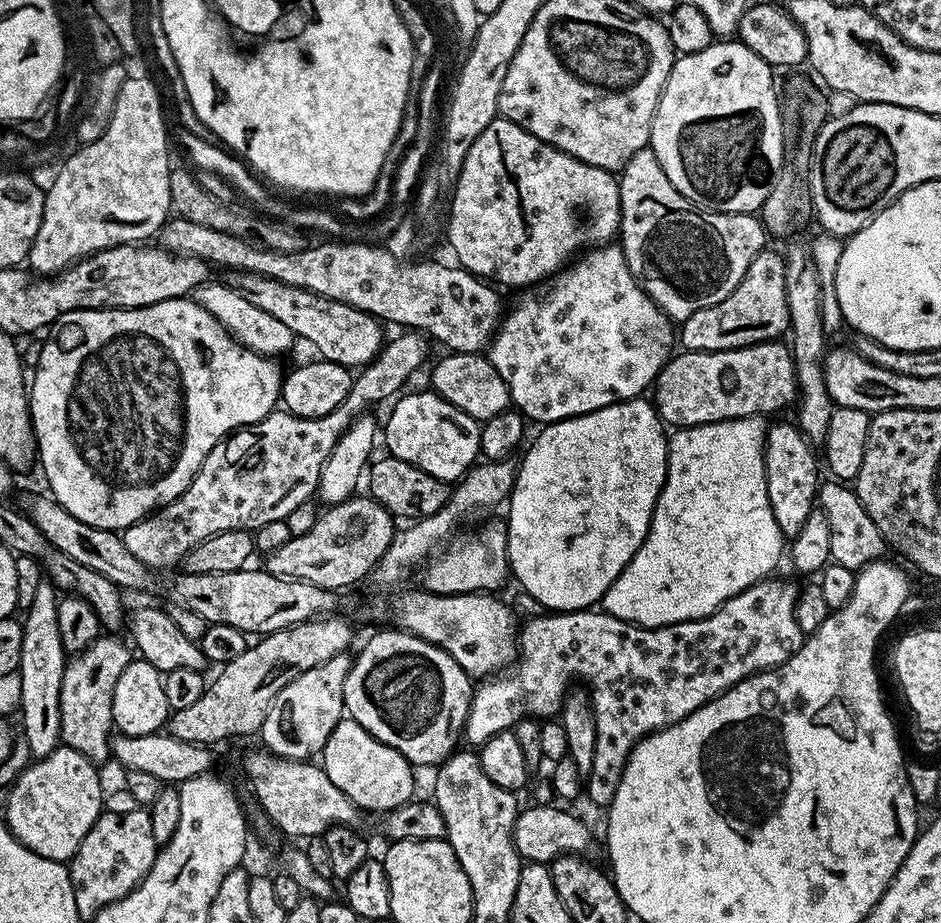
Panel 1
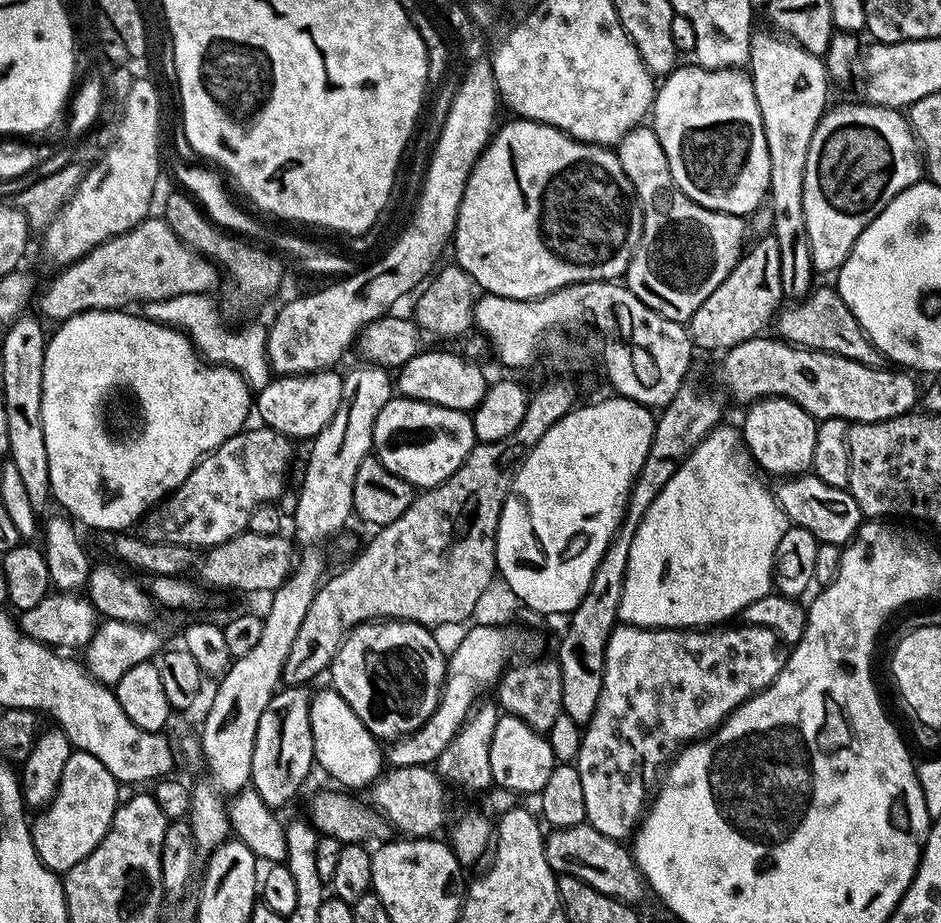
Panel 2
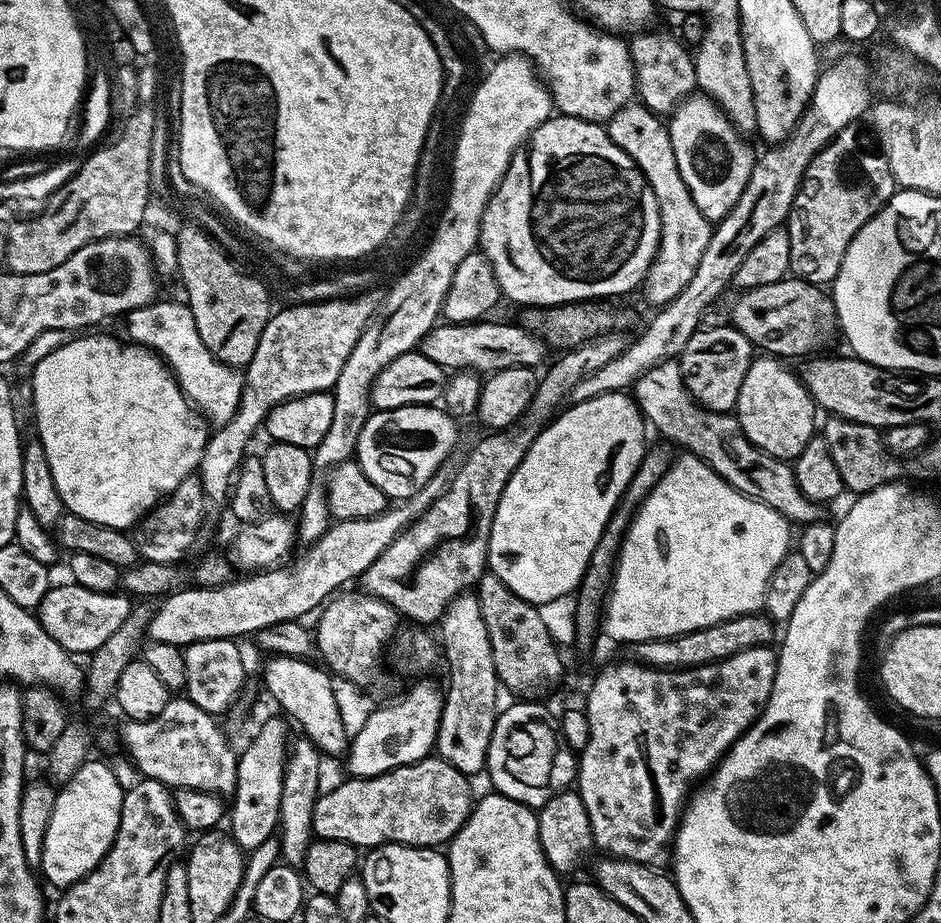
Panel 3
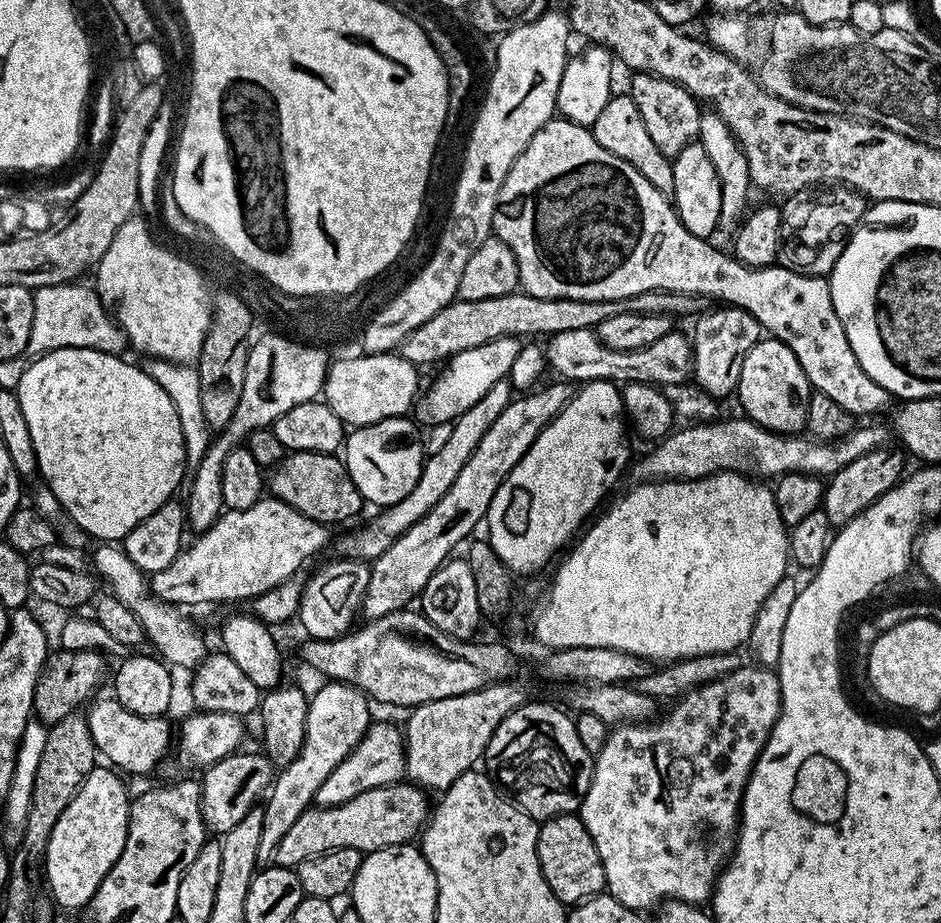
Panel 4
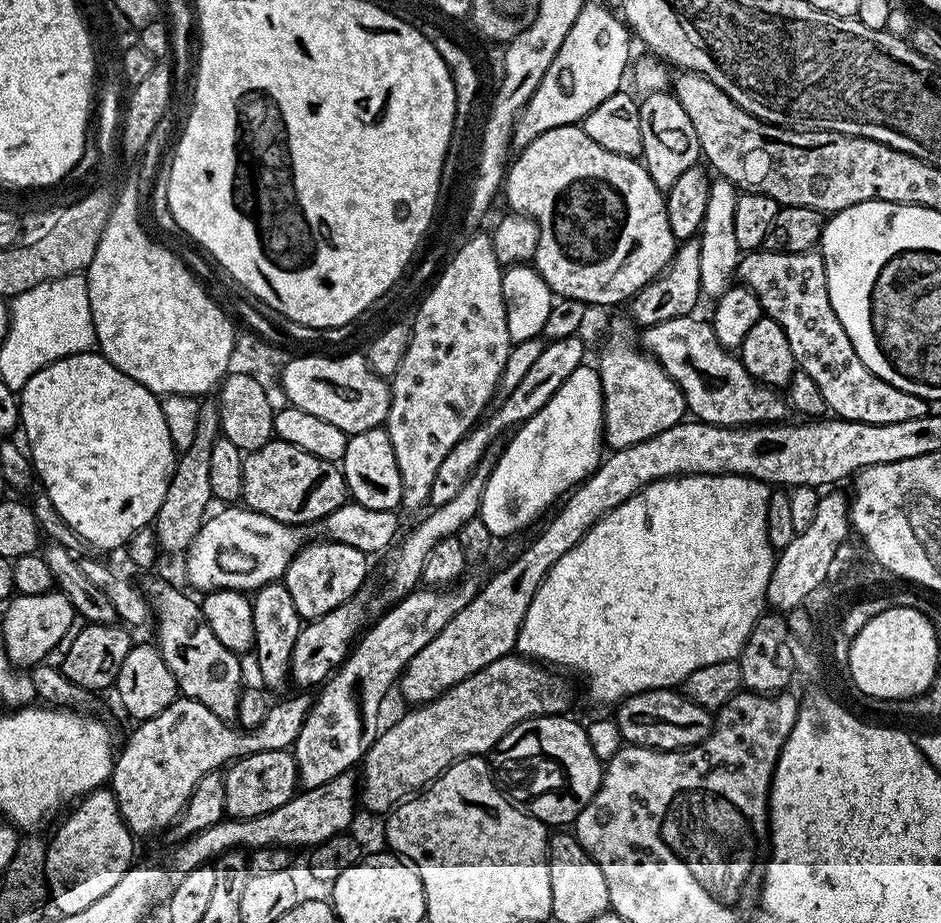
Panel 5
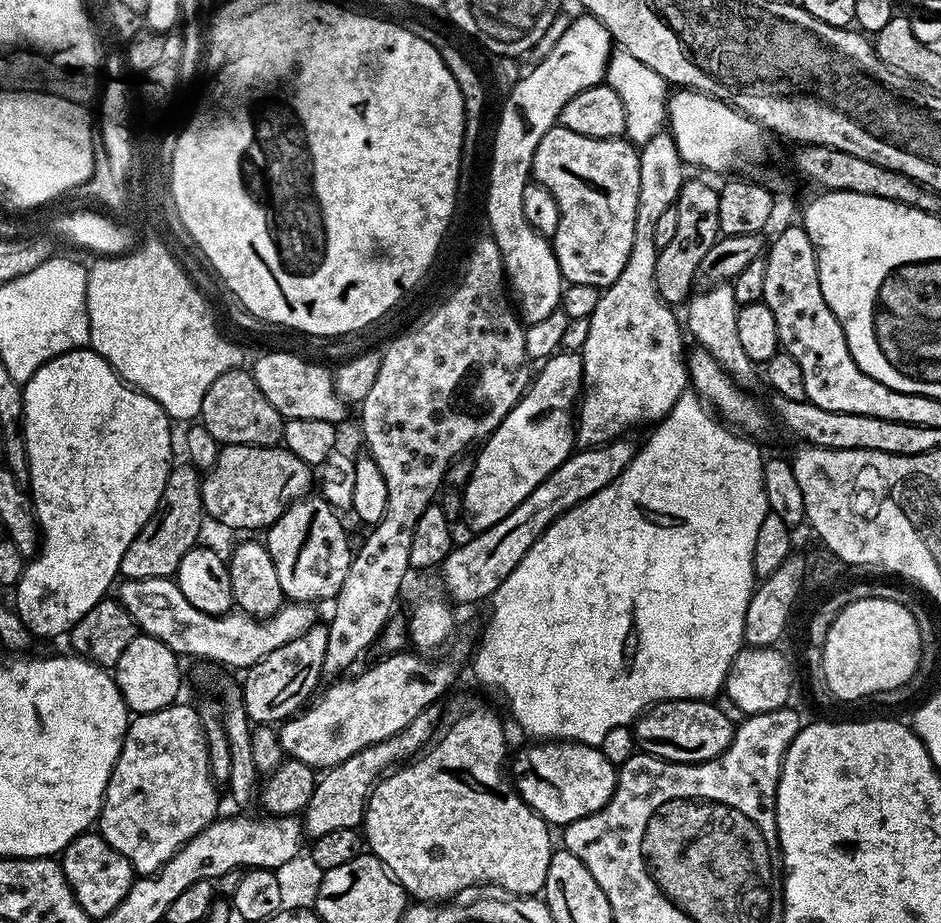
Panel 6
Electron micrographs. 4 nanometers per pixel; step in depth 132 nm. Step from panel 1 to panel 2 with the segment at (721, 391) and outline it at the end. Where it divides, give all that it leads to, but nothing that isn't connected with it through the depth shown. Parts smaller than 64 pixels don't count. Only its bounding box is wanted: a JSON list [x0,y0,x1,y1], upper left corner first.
[719,334,922,424]

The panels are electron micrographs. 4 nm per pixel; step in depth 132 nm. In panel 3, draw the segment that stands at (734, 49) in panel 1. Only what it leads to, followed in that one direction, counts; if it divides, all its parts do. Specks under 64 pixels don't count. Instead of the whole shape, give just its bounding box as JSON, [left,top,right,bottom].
[667,94,754,222]

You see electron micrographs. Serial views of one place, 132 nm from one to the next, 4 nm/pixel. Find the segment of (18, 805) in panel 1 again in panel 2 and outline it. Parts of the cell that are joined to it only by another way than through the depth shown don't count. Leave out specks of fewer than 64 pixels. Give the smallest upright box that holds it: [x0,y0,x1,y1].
[30,751,118,872]

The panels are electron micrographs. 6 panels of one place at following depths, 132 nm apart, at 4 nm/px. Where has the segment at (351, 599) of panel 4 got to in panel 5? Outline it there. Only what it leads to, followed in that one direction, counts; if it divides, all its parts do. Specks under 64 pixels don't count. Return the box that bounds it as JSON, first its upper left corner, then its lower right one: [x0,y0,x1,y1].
[282,538,369,621]

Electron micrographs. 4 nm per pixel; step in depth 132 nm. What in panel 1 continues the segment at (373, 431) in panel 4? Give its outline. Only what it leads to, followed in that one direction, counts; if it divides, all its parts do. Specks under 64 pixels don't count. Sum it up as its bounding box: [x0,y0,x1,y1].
[382,390,481,482]

